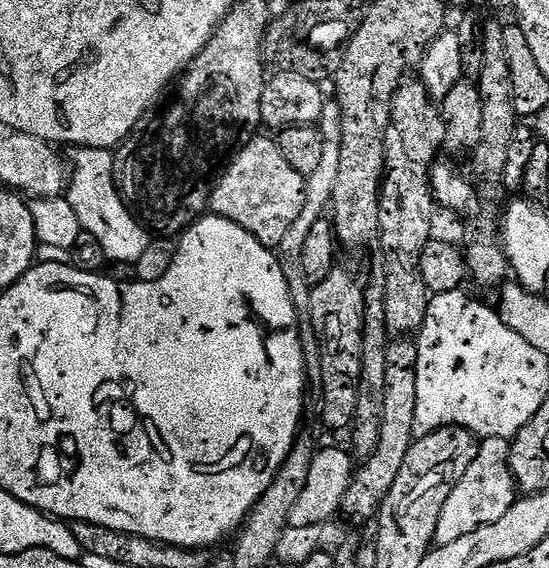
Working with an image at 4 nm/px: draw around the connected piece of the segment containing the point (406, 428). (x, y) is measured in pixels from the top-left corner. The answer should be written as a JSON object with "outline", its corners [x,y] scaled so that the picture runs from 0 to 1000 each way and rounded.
{"outline":[[[725,593],[705,609],[707,644],[701,646],[699,669],[699,741],[692,748],[692,773],[678,805],[658,810],[656,820],[643,831],[643,843],[627,868],[621,905],[659,921],[665,914],[679,915],[696,891],[707,861],[714,861],[736,805],[754,782],[752,750],[758,732],[758,671],[760,671],[761,606],[752,595]]]}

